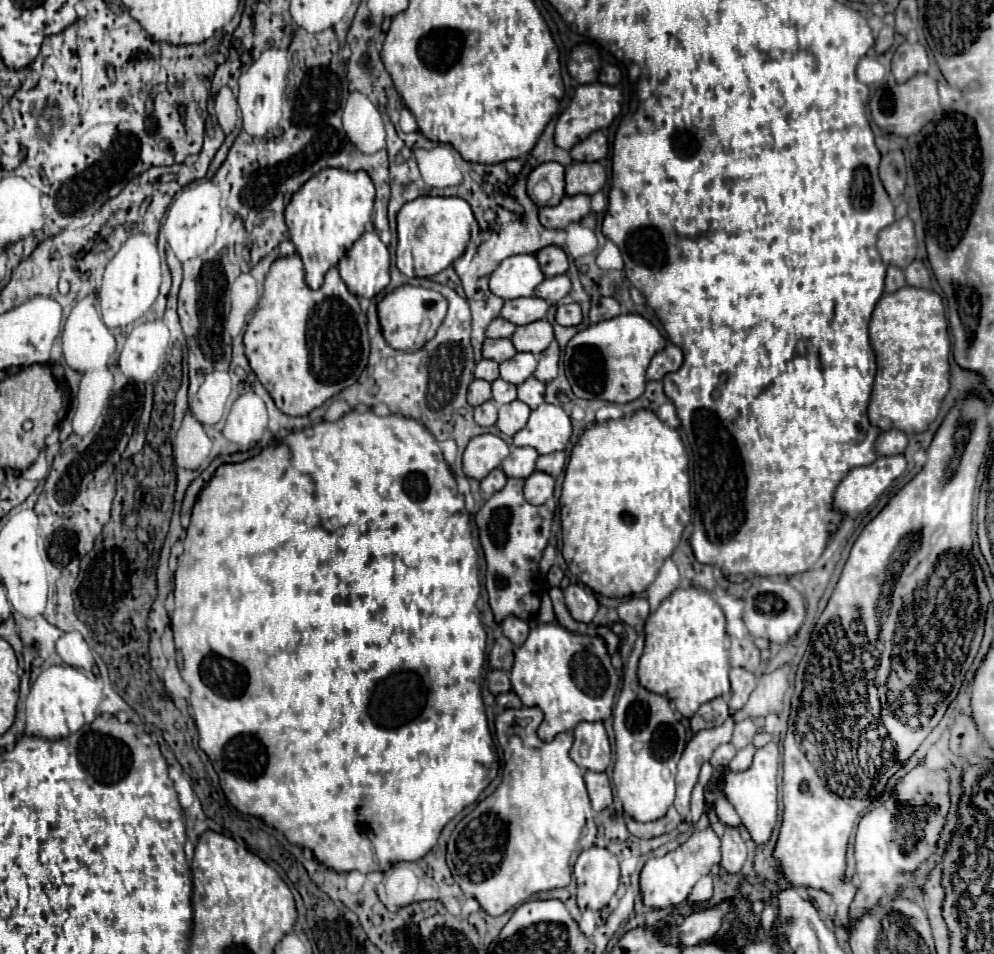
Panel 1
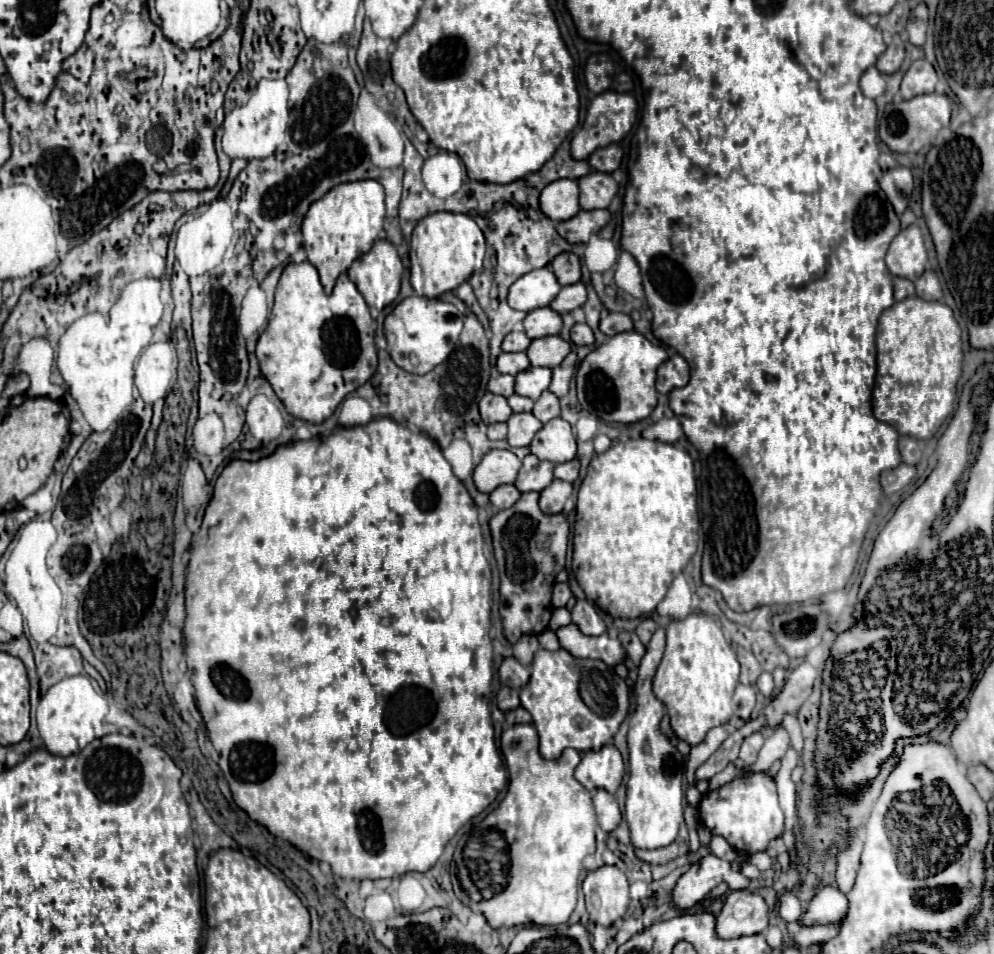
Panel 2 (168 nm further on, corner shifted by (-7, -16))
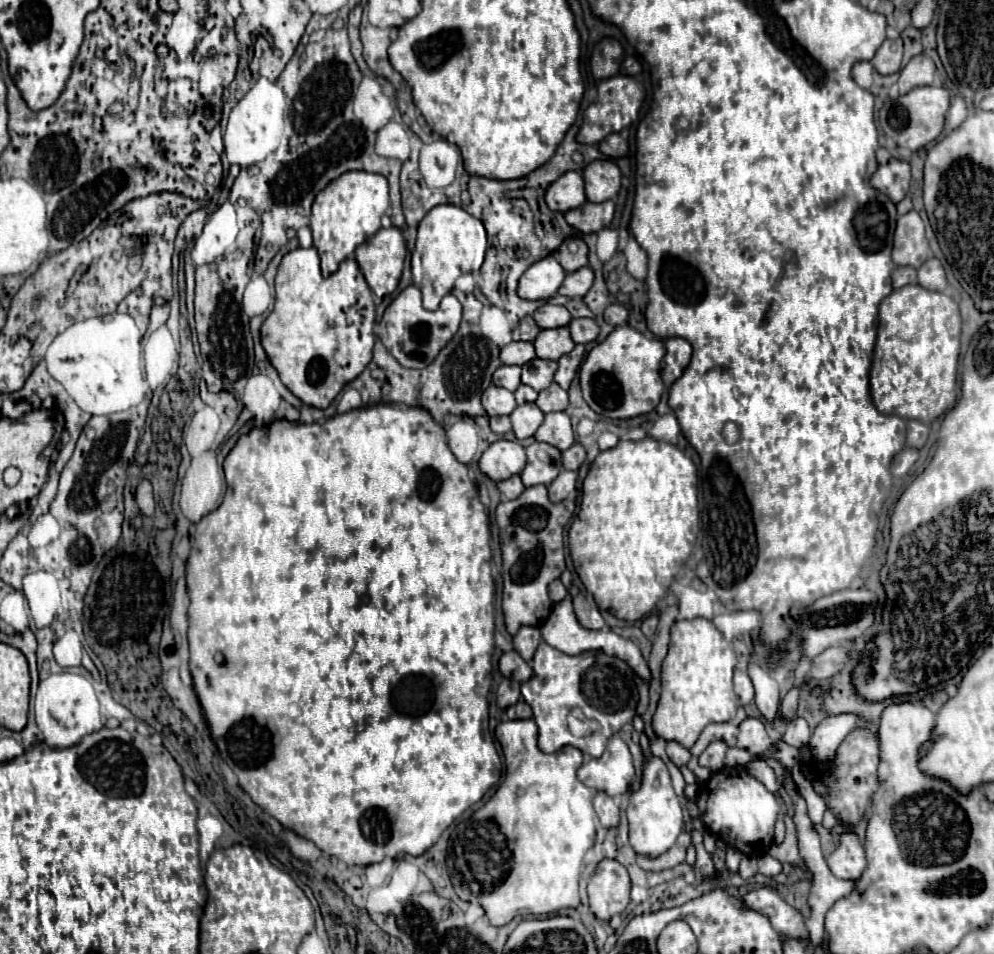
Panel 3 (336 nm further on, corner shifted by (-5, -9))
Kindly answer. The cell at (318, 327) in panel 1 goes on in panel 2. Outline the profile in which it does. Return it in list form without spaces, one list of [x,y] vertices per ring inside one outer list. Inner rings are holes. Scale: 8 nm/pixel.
[[[308,260],[300,264],[290,262],[284,268],[278,282],[270,322],[258,338],[256,358],[260,362],[262,374],[272,384],[274,392],[284,402],[286,410],[292,416],[302,418],[310,424],[320,424],[334,414],[334,410],[346,398],[346,394],[352,394],[360,384],[368,382],[368,378],[372,378],[372,374],[376,372],[378,356],[376,356],[374,332],[376,332],[376,322],[370,316],[368,304],[358,292],[356,284],[348,278],[348,274],[340,274],[332,294],[326,296],[318,278],[318,270]]]

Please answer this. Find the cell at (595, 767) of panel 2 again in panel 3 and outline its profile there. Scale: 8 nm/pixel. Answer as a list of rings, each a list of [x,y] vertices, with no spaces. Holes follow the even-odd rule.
[[[612,735],[606,751],[600,757],[588,757],[576,775],[586,787],[602,789],[610,793],[610,797],[626,793],[634,781],[634,765],[628,745],[620,735]]]

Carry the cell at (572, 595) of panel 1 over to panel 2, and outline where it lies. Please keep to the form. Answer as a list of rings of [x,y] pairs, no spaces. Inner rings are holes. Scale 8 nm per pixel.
[[[578,600],[572,610],[572,622],[580,628],[582,634],[600,636],[606,632],[604,620],[598,616],[594,604],[590,600]]]

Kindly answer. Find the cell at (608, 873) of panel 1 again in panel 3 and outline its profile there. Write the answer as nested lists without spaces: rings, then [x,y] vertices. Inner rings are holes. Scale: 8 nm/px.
[[[602,859],[588,879],[590,909],[600,921],[622,913],[630,901],[630,877],[616,859]]]

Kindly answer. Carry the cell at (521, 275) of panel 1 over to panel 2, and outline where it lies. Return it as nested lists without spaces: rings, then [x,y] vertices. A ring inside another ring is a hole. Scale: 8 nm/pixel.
[[[550,266],[532,270],[518,278],[508,292],[508,304],[514,310],[532,312],[536,308],[548,306],[560,292],[560,284]]]

